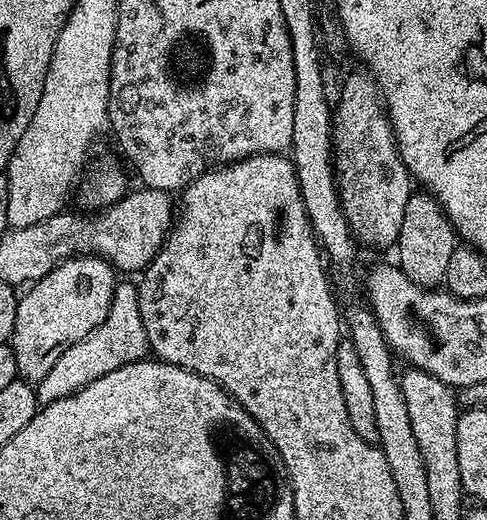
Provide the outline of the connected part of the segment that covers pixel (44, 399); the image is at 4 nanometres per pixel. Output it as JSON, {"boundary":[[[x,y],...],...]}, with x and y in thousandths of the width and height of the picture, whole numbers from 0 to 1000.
{"boundary":[[[248,540],[240,548],[230,573],[246,573],[246,581],[226,585],[218,615],[209,615],[209,623],[201,623],[201,631],[193,631],[193,638],[185,638],[175,650],[144,662],[144,669],[136,669],[127,685],[119,685],[111,708],[103,708],[103,715],[94,715],[94,723],[86,723],[86,731],[72,737],[76,775],[97,777],[144,762],[197,731],[201,723],[230,715],[234,708],[306,687],[300,623],[292,623],[292,592],[283,592],[285,567],[287,560],[277,540]]]}

